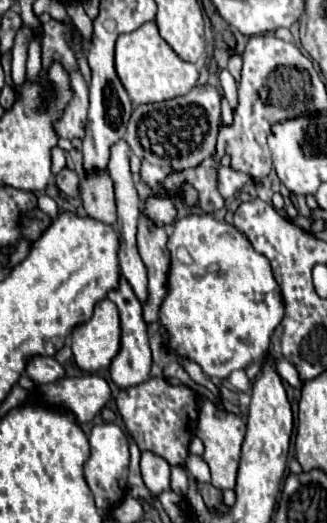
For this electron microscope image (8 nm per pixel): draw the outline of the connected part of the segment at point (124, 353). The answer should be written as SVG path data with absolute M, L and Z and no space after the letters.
M124 278L120 282L120 288L110 292L108 298L118 306L120 320L122 320L122 344L120 344L118 356L110 364L110 378L118 388L138 386L150 378L150 364L152 364L150 346L148 346L148 338L146 338L146 324L142 320L142 304L138 302L138 298L134 298L134 292L130 290L130 286Z

